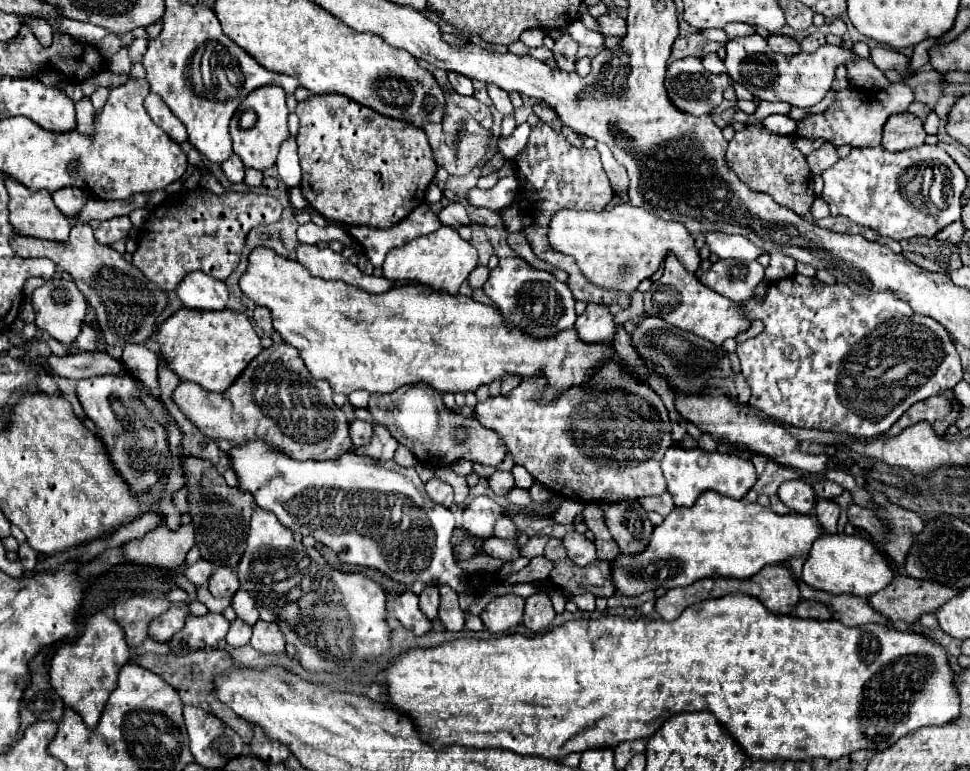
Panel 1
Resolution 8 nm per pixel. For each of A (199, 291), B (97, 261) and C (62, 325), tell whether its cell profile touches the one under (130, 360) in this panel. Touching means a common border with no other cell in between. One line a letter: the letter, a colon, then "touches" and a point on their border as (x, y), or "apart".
A: apart
B: touches (135, 342)
C: apart

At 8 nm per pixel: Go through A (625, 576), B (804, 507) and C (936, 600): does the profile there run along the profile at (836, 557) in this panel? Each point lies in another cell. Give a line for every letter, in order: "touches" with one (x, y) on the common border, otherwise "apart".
A: touches (811, 544)
B: apart
C: touches (883, 587)

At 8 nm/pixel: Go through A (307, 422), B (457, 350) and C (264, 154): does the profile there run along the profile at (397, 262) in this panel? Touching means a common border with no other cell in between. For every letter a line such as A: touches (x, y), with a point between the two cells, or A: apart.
A: apart
B: touches (434, 288)
C: apart

